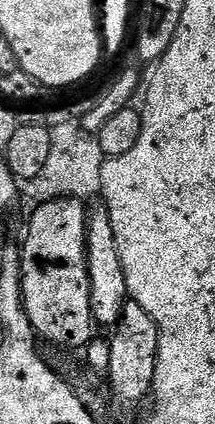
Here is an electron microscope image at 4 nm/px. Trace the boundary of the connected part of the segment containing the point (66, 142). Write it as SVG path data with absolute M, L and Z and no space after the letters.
M78 121L60 124L50 129L51 149L50 157L43 166L42 173L35 178L22 183L21 192L33 200L32 202L45 203L58 199L83 199L96 197L102 186L102 166L105 157L97 138L85 131Z

